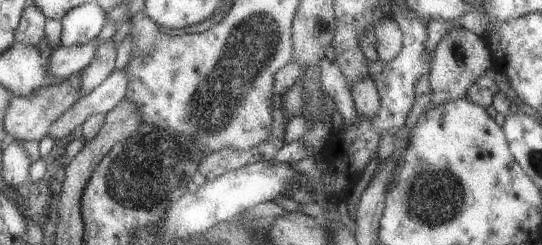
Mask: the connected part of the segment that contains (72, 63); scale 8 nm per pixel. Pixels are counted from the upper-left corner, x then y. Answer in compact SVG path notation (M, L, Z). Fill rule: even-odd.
M92 41L67 47L59 45L47 60L47 72L55 78L66 79L86 68L93 60L95 50L97 46Z

